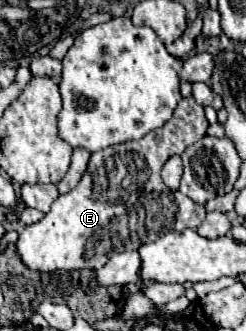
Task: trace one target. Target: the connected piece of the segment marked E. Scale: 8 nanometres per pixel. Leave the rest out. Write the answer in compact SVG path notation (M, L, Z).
M183 97L175 107L173 117L159 127L155 133L151 131L139 141L125 141L119 145L105 147L91 155L89 167L79 181L79 185L59 195L57 201L51 205L51 211L37 223L27 225L17 241L17 251L23 263L35 271L73 271L73 269L101 269L111 255L121 251L135 251L145 243L153 243L157 237L169 231L183 231L183 229L197 229L205 221L205 207L191 201L185 195L173 197L173 191L161 181L161 167L173 155L181 155L191 143L201 139L207 131L209 123L205 119L203 107L195 103L193 97Z

